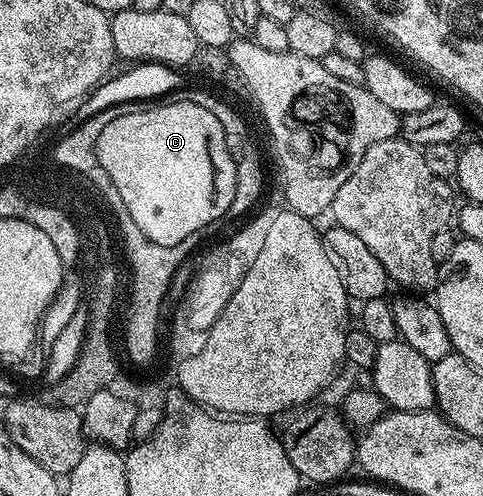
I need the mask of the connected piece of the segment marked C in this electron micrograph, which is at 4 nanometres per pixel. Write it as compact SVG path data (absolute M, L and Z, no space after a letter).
M179 102L161 109L153 109L153 113L137 113L137 117L121 117L121 121L113 121L105 133L101 133L101 161L105 161L105 169L113 173L113 181L117 181L117 189L121 189L121 197L125 197L125 205L129 205L133 217L137 217L139 225L136 227L147 235L155 243L166 247L187 239L192 233L200 234L212 221L217 221L221 216L228 214L232 207L232 196L235 195L237 162L235 153L228 149L225 142L225 133L219 120L215 119L210 111L204 107L196 106L195 103Z

